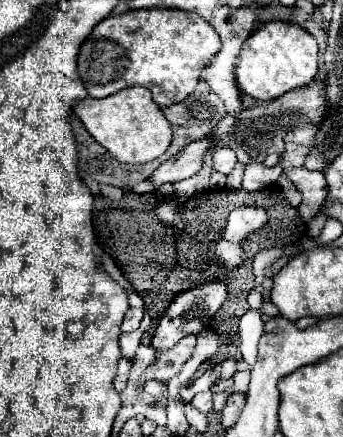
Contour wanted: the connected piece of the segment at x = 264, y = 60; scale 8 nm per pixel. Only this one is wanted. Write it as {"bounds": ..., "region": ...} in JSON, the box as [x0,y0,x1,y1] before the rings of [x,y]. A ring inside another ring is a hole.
{"bounds":[236,22,318,102],"region":[[[266,22],[262,28],[254,30],[244,42],[238,64],[236,64],[236,82],[242,94],[252,96],[254,100],[268,102],[294,88],[306,86],[314,80],[318,70],[318,44],[314,36],[290,22]]]}

